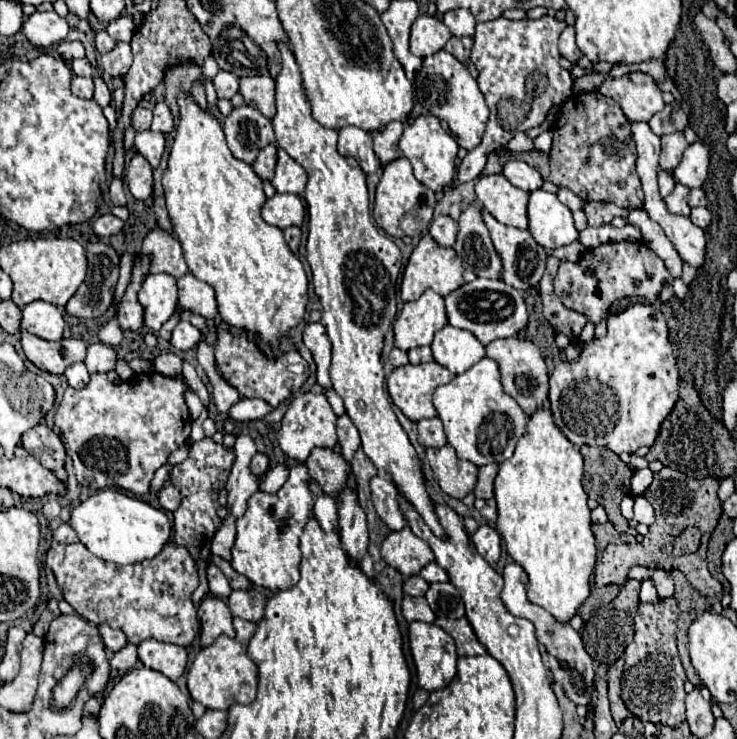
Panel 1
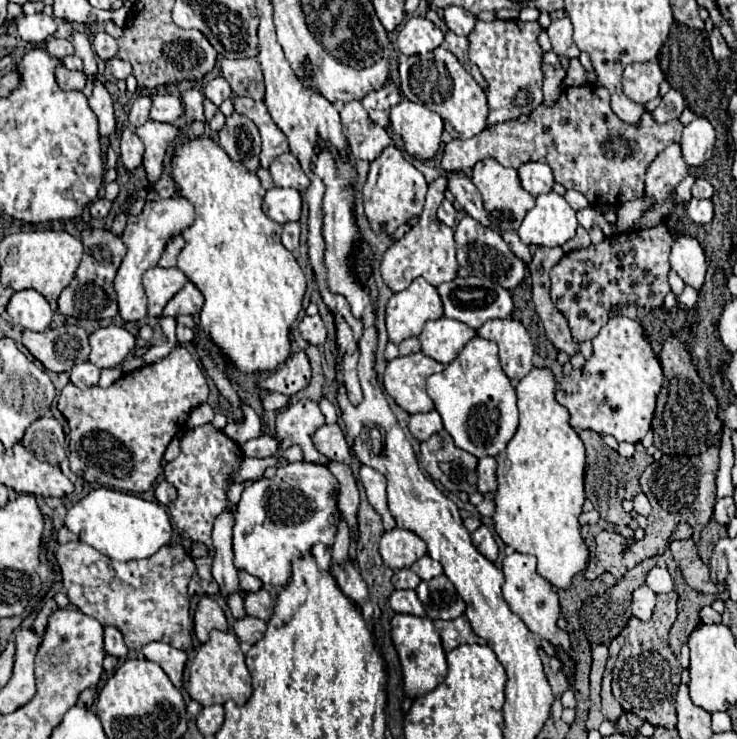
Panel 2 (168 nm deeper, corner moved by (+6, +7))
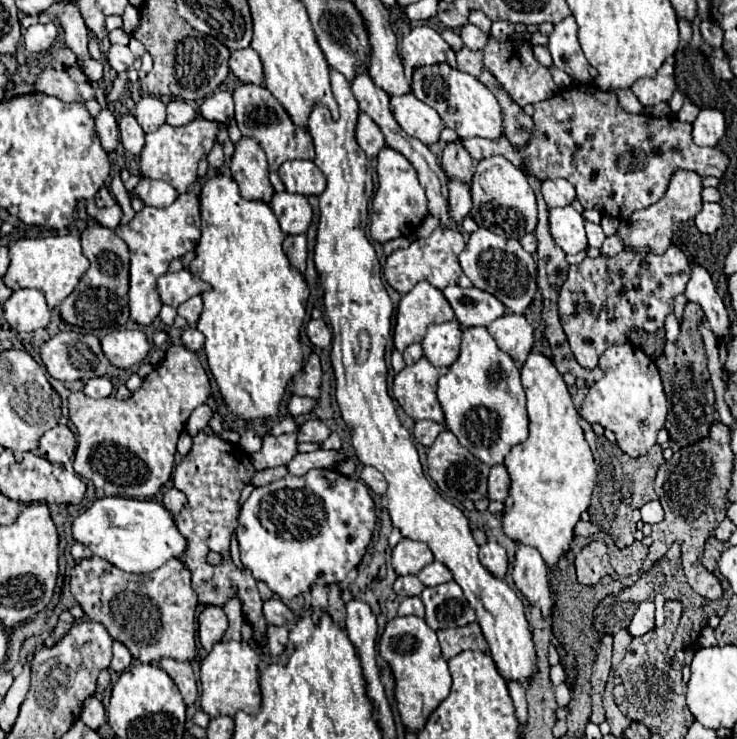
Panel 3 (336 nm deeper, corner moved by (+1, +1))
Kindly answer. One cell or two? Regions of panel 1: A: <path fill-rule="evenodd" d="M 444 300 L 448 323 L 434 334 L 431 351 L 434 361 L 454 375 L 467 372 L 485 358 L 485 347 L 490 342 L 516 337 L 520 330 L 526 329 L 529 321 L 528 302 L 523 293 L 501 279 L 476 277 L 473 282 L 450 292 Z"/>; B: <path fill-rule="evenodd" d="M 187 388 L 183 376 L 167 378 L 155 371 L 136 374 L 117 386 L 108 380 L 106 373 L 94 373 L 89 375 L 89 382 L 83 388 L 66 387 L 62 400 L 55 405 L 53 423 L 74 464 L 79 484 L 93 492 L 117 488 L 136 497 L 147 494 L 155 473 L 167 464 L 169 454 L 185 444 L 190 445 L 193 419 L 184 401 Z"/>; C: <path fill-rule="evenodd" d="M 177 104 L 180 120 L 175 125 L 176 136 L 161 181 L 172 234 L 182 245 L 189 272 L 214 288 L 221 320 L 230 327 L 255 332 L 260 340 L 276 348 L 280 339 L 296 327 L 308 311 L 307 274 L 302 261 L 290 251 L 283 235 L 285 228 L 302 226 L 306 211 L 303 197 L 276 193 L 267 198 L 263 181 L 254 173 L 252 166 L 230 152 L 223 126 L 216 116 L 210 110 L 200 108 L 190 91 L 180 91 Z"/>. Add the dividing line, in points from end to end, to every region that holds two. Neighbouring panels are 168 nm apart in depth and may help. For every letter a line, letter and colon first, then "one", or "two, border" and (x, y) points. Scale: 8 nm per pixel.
A: two, border (448, 323), (455, 327), (467, 329), (484, 347)
B: one
C: two, border (267, 198), (260, 208), (260, 214), (268, 223), (276, 225), (282, 230)

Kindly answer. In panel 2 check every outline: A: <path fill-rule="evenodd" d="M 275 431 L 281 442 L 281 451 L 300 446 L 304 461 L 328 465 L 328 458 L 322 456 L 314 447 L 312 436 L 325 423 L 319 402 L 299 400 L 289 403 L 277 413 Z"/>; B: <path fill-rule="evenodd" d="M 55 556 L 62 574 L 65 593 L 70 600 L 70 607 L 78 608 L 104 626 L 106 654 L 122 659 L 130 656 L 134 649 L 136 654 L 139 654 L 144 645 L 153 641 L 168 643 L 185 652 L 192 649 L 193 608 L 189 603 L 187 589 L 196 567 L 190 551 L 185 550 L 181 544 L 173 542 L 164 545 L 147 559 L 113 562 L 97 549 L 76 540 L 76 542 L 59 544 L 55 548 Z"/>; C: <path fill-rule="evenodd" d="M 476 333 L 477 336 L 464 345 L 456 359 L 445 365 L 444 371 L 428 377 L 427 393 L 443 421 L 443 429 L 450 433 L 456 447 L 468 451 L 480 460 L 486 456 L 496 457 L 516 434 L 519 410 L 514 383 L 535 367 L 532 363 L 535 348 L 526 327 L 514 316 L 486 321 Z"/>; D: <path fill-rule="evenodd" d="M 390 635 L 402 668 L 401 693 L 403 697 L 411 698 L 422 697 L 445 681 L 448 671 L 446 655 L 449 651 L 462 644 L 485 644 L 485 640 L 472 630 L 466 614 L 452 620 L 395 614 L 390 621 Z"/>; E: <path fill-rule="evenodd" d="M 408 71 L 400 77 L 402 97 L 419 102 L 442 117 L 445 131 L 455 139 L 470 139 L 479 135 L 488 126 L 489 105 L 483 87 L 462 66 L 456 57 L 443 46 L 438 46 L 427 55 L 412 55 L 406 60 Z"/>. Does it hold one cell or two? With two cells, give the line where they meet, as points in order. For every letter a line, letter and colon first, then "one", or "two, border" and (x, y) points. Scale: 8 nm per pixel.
A: one
B: two, border (104, 626), (113, 626), (121, 634), (125, 644), (131, 651)
C: two, border (477, 336), (479, 335), (495, 342), (498, 348), (500, 367), (513, 383)
D: two, border (433, 620), (432, 624), (439, 635), (441, 646), (446, 654)
E: one

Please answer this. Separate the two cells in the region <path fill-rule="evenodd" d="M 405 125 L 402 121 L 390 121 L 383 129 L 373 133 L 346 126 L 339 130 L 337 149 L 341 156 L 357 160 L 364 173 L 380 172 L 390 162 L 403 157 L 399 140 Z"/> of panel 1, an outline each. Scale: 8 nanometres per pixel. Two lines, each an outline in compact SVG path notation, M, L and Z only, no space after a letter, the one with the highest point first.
M390 121L390 124L385 125L383 129L371 133L373 149L380 169L384 169L390 162L403 157L399 148L399 140L405 125L402 121Z
M355 126L342 128L342 130L339 130L337 149L341 156L357 160L364 173L380 172L370 132Z

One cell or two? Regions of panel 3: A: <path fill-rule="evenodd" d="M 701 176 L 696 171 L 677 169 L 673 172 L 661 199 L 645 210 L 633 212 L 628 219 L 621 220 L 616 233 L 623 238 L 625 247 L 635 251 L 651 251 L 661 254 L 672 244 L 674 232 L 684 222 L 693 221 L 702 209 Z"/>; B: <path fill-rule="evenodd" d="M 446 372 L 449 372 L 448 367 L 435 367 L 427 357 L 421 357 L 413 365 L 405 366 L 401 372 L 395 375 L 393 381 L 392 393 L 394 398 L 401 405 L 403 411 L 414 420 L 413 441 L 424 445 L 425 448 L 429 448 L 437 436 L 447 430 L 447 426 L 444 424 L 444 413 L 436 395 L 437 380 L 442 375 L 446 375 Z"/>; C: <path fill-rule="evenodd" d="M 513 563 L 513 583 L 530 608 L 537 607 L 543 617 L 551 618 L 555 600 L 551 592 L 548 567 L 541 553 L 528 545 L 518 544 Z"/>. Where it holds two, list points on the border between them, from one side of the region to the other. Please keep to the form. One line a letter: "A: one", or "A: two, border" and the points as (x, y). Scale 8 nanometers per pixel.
A: one
B: two, border (414, 422), (421, 419), (443, 422)
C: one

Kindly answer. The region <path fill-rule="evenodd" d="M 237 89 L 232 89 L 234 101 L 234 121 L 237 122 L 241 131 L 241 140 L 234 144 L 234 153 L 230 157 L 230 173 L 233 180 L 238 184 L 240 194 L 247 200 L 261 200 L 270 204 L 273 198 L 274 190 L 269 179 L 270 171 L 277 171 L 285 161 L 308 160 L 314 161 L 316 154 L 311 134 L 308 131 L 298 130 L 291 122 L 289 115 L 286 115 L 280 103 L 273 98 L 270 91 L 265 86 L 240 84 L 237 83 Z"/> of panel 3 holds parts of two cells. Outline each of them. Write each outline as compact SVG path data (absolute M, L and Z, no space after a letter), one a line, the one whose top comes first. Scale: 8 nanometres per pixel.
M240 84L232 89L234 101L234 121L237 122L242 136L255 139L263 151L270 171L277 171L285 161L308 160L314 161L316 154L311 134L308 131L298 130L286 115L280 103L273 98L265 86Z
M242 136L234 144L234 153L230 158L230 173L243 198L270 204L274 190L269 179L265 151L261 145L252 137Z

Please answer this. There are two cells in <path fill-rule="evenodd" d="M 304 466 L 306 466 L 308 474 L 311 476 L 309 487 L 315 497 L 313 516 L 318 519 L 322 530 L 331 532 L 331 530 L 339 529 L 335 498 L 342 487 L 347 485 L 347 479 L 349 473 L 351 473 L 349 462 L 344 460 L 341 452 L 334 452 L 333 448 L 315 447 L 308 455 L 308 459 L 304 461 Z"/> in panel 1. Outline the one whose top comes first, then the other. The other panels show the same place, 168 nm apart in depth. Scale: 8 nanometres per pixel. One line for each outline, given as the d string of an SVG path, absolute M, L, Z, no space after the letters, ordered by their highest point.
M315 447L304 461L304 466L311 479L316 480L333 499L347 485L351 473L349 462L344 460L341 452L334 452L333 448Z
M314 479L309 480L309 487L315 497L313 516L318 519L322 530L331 532L331 530L339 529L335 499L329 494L326 494L326 492L322 490L322 487L320 487L320 484Z

